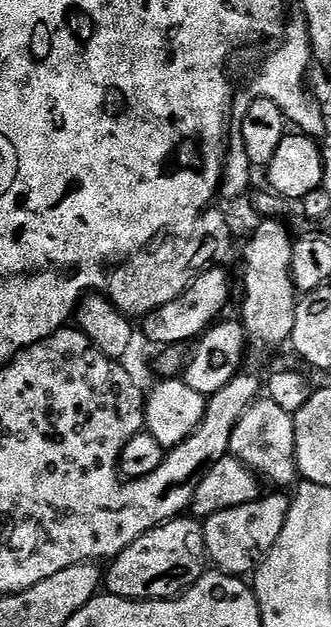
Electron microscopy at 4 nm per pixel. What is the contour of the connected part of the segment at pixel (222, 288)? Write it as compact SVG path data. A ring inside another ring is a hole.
M222 265L212 266L210 270L199 275L181 297L177 300L169 300L169 304L157 308L142 319L142 337L144 334L149 341L156 342L156 347L166 348L194 343L196 339L206 334L216 322L224 317L223 309L231 298L231 278L223 269Z

